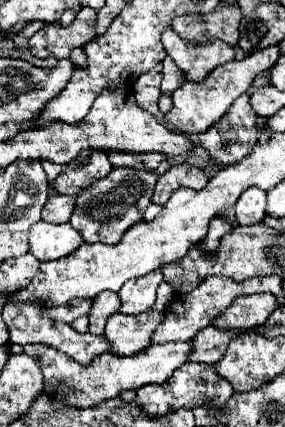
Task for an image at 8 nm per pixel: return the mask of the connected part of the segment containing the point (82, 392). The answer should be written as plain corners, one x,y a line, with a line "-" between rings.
192,340
188,342
170,342
170,344
152,344
148,350
136,354
136,356
118,356
118,354
102,354
96,356
90,366
80,366
70,356
64,356
62,352
56,352
54,348
30,344
24,346
28,356
40,358
38,364
44,372
44,392
68,406
78,408
92,408
100,404
102,400
116,398
124,390
136,390
144,384
162,384
170,378
170,374
180,368
184,362
188,362
188,356
192,352

